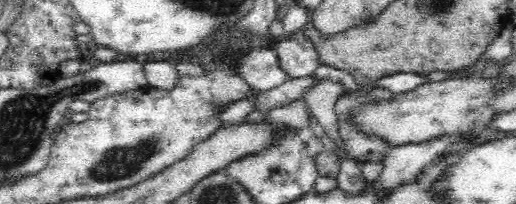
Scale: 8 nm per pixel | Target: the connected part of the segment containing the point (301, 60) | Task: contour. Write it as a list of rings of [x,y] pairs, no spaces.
[[[306,29],[280,37],[273,45],[281,68],[291,78],[303,78],[314,74],[320,65],[320,53],[308,37]]]

